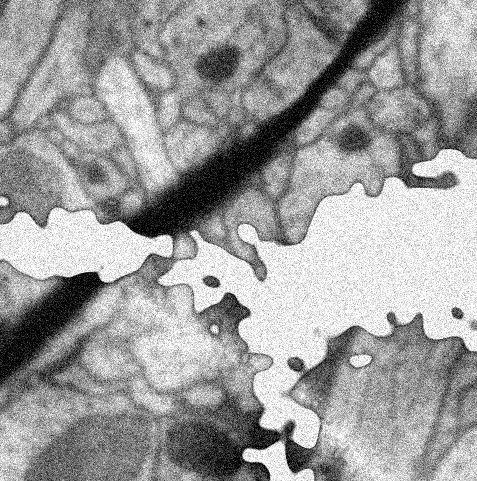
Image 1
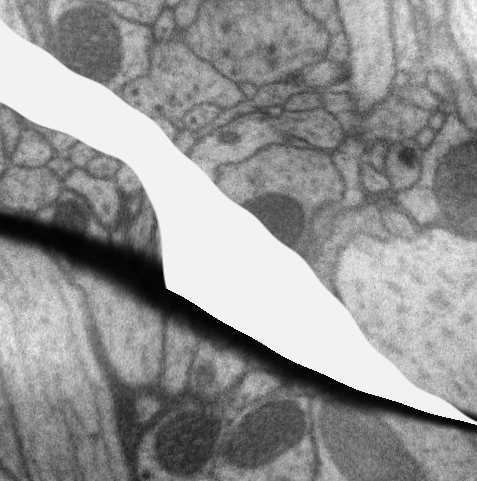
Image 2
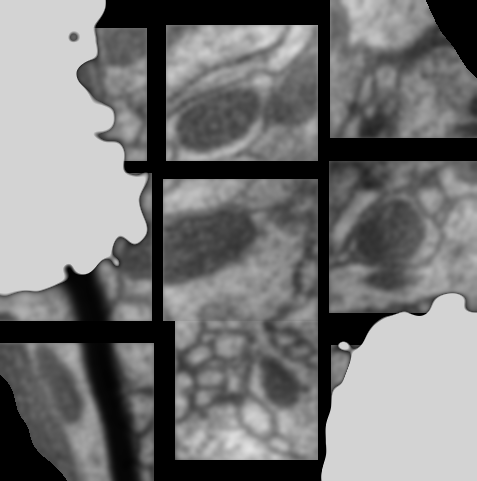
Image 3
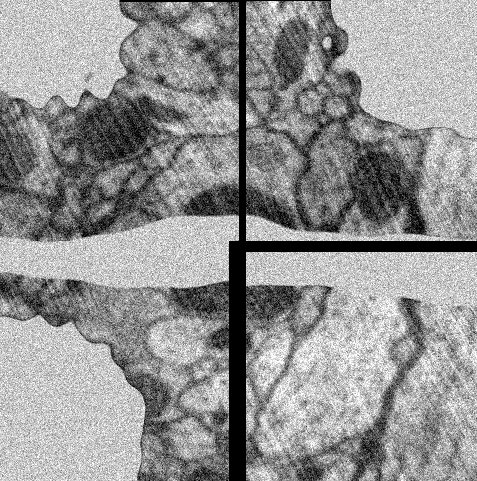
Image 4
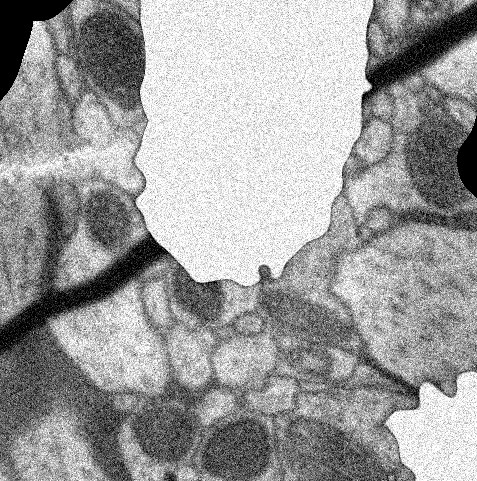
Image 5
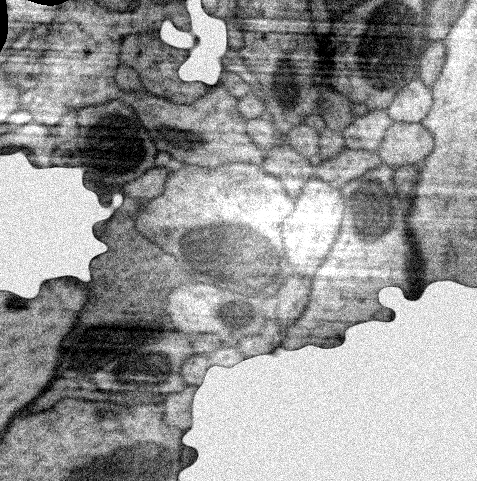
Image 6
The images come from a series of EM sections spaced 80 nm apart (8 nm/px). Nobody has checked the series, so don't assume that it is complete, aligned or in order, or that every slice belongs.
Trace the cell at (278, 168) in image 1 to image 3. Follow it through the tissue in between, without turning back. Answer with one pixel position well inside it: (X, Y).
(136, 410)

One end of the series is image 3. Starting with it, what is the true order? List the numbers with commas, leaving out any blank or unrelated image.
3, 4, 6, 5, 2, 1

